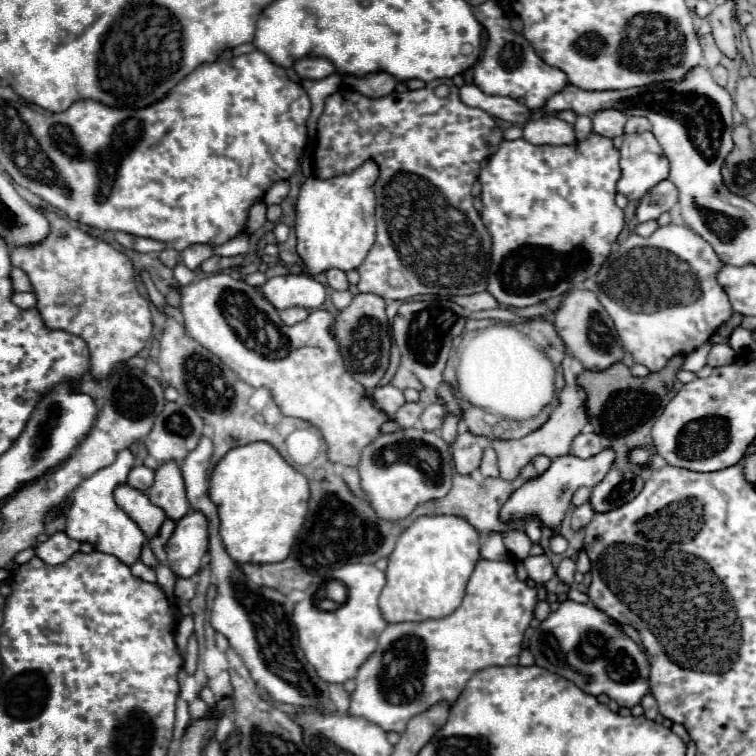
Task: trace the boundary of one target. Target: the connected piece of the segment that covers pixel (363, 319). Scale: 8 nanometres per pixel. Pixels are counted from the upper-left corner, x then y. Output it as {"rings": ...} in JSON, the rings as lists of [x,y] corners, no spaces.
{"rings":[[[372,293],[354,295],[352,303],[336,313],[334,319],[334,339],[338,341],[342,361],[348,373],[362,383],[366,389],[374,389],[390,363],[390,347],[392,339],[388,333],[388,317],[386,317],[386,301]]]}

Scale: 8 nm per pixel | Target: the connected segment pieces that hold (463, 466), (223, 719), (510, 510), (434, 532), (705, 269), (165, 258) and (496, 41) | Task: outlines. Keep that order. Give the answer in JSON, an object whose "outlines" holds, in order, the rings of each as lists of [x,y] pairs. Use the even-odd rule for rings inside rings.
{"outlines":[[[[470,431],[460,433],[452,445],[452,457],[458,473],[470,475],[472,471],[476,471],[482,459],[482,447],[478,445],[476,435],[472,435]]],[[[224,713],[218,717],[218,723],[216,723],[216,739],[220,741],[220,745],[224,743],[224,739],[234,731],[234,721],[230,717],[226,717]]],[[[606,447],[598,455],[588,457],[588,459],[580,459],[576,455],[562,455],[560,459],[554,459],[550,469],[544,475],[530,479],[528,483],[524,483],[524,487],[520,487],[518,491],[514,491],[510,495],[500,517],[504,521],[514,519],[514,517],[524,517],[524,519],[536,517],[542,525],[546,525],[548,529],[552,529],[556,533],[568,513],[574,491],[578,487],[594,487],[596,483],[600,483],[606,477],[608,469],[612,467],[614,459],[616,459],[616,451],[612,447]]],[[[422,515],[398,539],[386,569],[380,609],[388,623],[440,619],[456,611],[480,559],[480,533],[456,515]]],[[[664,225],[650,237],[632,233],[624,243],[620,243],[620,251],[610,255],[600,273],[602,279],[598,281],[596,295],[612,317],[624,349],[636,363],[646,365],[650,371],[660,371],[670,357],[692,353],[732,317],[732,303],[716,281],[720,265],[722,263],[716,251],[698,233],[684,225]]],[[[166,247],[158,257],[160,257],[160,261],[162,261],[166,267],[170,267],[170,269],[174,269],[174,267],[180,263],[180,253],[178,253],[176,249],[172,249],[172,247]]],[[[486,1],[482,5],[474,7],[474,15],[478,23],[486,29],[486,47],[482,57],[474,65],[474,83],[488,95],[504,95],[518,101],[524,101],[530,113],[540,113],[546,99],[560,93],[568,85],[568,77],[562,69],[550,67],[544,63],[534,47],[520,35],[514,33],[510,27],[510,19],[504,15],[504,11],[498,7],[496,1]]]]}

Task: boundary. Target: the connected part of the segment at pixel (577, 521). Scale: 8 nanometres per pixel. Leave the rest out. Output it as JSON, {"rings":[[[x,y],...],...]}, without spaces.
{"rings":[[[590,501],[582,503],[582,505],[580,505],[580,507],[576,507],[576,509],[574,509],[574,513],[572,513],[572,527],[574,527],[574,529],[586,527],[586,525],[592,521],[592,517],[594,517],[594,515],[596,515],[596,513],[594,513],[594,509],[592,509]]]}

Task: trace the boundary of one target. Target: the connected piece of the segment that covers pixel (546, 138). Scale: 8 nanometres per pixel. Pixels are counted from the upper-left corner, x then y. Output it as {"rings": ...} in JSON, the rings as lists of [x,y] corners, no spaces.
{"rings":[[[556,115],[530,119],[522,129],[522,137],[532,145],[568,145],[576,141],[574,125]]]}

